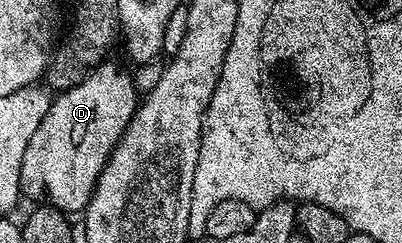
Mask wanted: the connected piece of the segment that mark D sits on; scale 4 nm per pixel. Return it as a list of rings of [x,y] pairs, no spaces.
[[[105,59],[74,87],[63,90],[53,96],[50,111],[46,111],[46,119],[38,123],[38,131],[26,146],[26,155],[22,155],[22,171],[20,172],[20,191],[25,198],[33,197],[33,202],[50,204],[62,210],[66,215],[79,214],[87,209],[88,200],[96,186],[96,181],[104,169],[104,164],[116,150],[120,136],[132,122],[138,104],[136,85],[132,77],[113,59]]]

